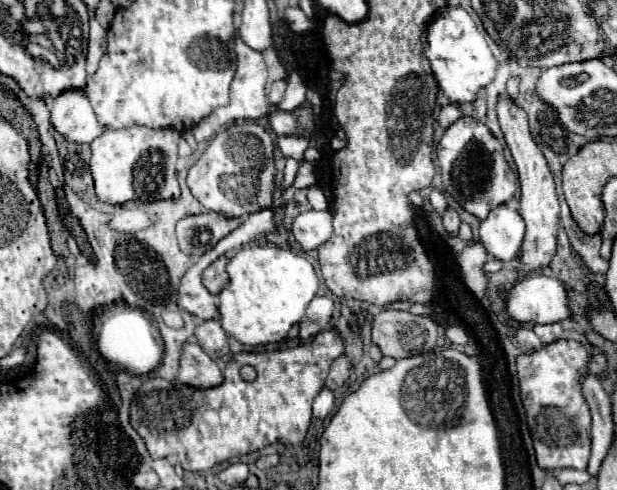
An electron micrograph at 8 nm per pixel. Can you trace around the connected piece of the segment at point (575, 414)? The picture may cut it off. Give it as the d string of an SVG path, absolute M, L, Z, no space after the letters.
M557 340L539 352L517 358L521 400L527 412L537 464L543 470L587 470L591 454L591 414L581 394L581 378L589 368L593 368L593 360L587 356L585 346L575 340Z

